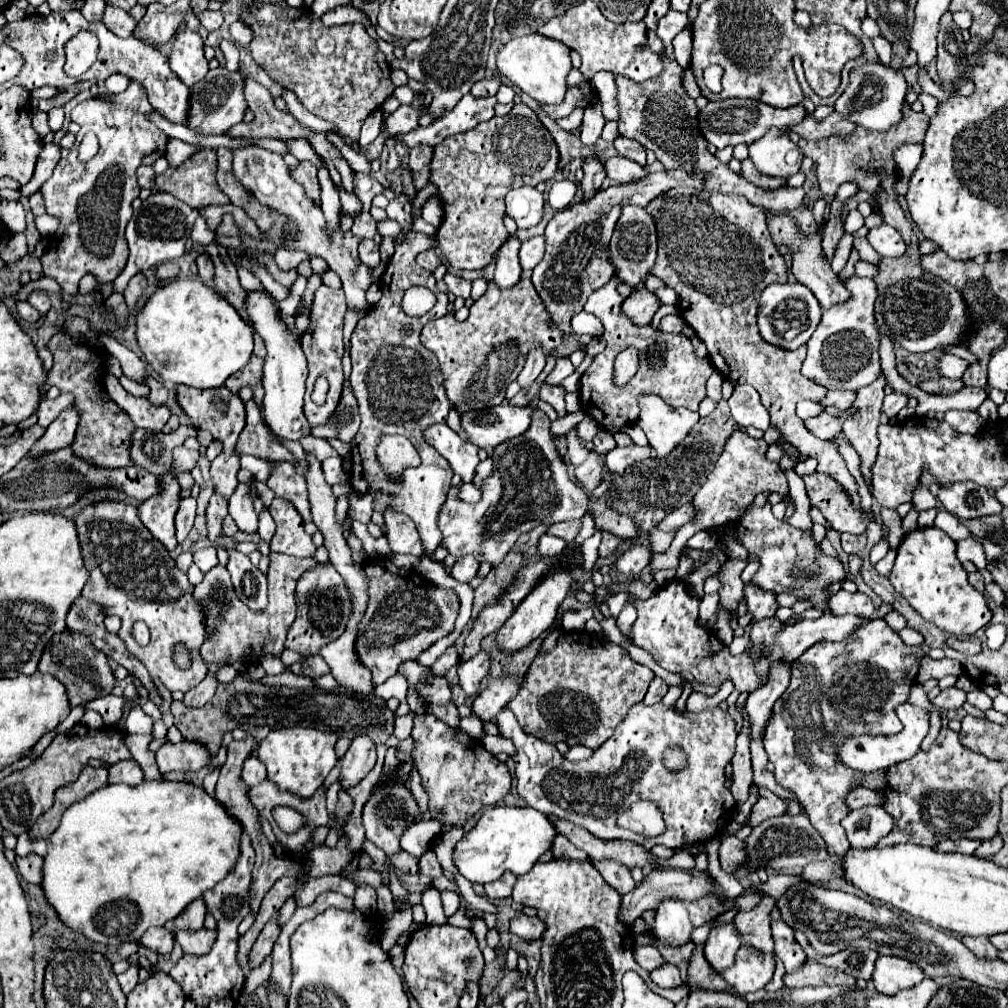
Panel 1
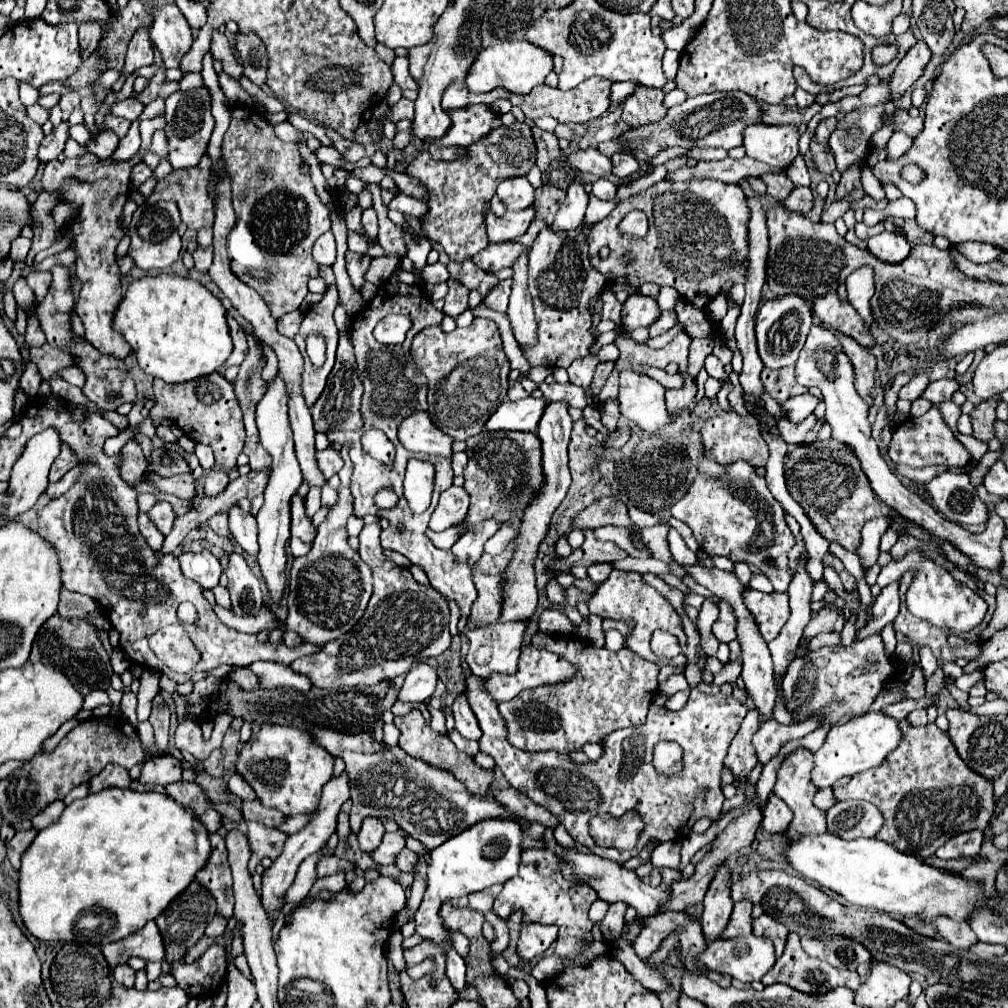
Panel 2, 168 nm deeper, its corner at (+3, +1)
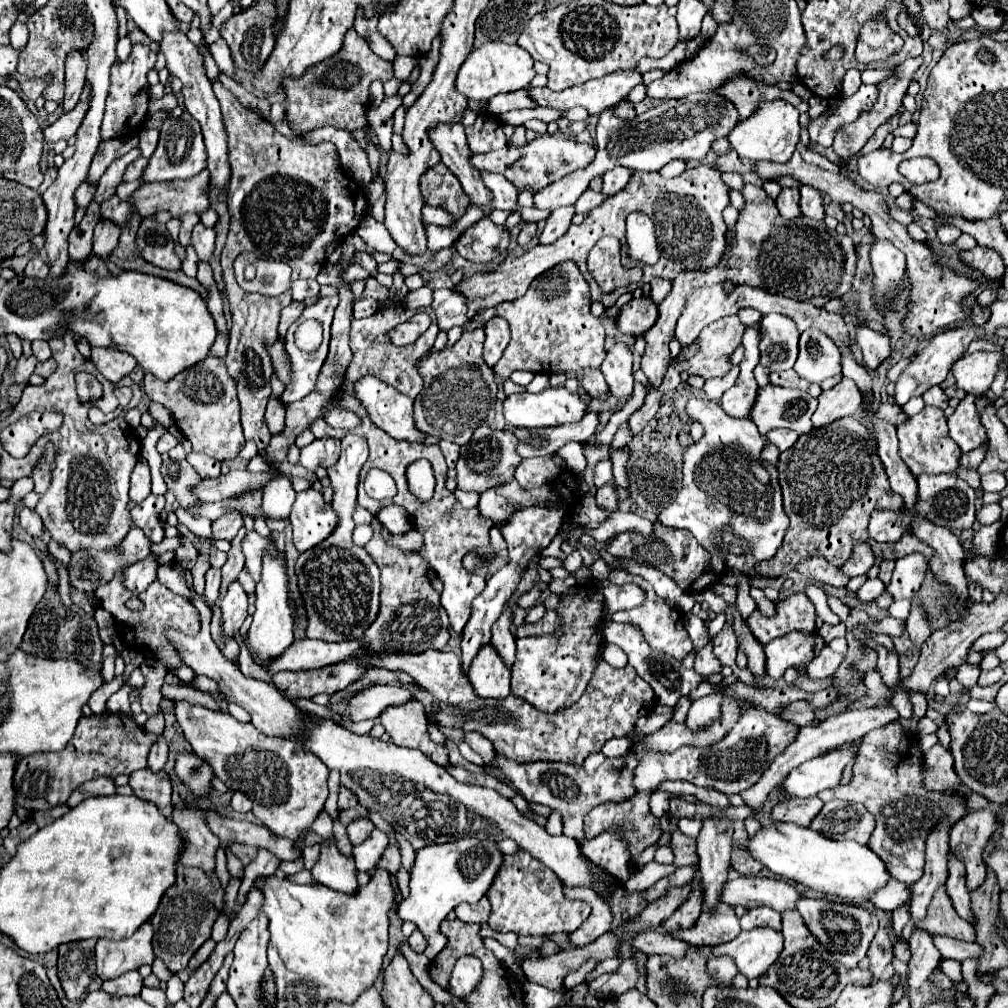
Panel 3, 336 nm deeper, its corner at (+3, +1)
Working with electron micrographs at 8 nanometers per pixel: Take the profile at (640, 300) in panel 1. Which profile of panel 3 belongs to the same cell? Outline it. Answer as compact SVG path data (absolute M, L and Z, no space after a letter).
M641 295L637 299L631 299L629 303L625 303L619 309L617 327L625 335L639 337L639 335L643 335L647 329L651 329L655 325L657 317L659 317L657 305L651 301L651 297Z

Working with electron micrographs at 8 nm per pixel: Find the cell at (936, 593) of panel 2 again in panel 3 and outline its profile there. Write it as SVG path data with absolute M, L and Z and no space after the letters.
M879 577L869 579L869 581L857 591L857 599L859 599L859 601L873 601L873 599L877 599L877 597L883 593L883 589L885 589L885 585L883 585L883 581L881 581Z

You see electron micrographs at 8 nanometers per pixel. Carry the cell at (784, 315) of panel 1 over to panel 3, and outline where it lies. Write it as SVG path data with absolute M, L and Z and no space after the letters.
M765 315L759 323L761 365L769 371L787 371L797 361L799 329L791 317Z

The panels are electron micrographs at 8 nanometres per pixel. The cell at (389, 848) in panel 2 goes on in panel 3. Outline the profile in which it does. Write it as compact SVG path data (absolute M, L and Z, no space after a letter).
M375 829L365 843L353 847L353 857L355 857L357 869L359 871L367 871L367 873L373 871L377 867L379 857L383 855L383 849L387 845L389 845L389 837L383 831Z

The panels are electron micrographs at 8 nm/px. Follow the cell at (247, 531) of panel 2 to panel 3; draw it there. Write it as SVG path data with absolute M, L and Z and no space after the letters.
M247 531L243 539L243 553L245 553L245 565L249 569L249 575L259 581L261 573L261 553L267 547L267 539L263 539L257 531Z

